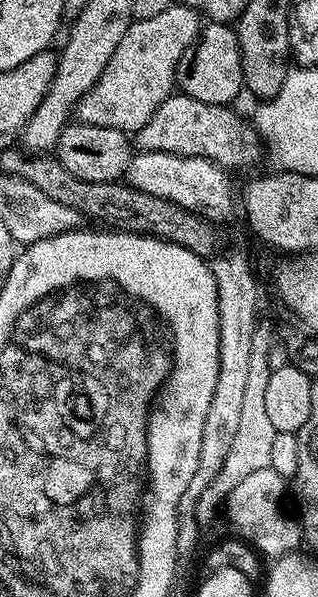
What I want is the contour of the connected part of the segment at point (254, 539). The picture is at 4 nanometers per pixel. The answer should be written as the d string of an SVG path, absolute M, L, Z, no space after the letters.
M266 468L248 474L227 499L225 516L227 512L232 526L240 532L236 533L264 557L286 556L300 547L301 525L292 509L291 512L287 509L287 496L289 500L288 481L281 474L277 474L277 470Z

